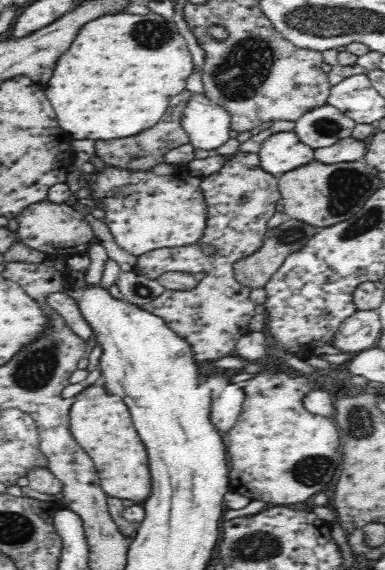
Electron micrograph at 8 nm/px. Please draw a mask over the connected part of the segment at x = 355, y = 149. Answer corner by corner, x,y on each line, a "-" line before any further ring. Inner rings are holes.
351,135
335,142
335,145
315,149
315,161
325,164
359,161
365,156
368,146
368,140
358,140

